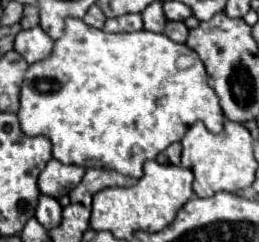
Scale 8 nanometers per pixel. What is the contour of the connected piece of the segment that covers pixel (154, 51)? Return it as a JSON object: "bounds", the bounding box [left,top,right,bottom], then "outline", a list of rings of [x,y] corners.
{"bounds":[19,18,223,178],"outline":[[[67,18],[65,20],[65,34],[55,40],[55,48],[53,54],[41,62],[35,62],[29,66],[23,86],[21,86],[21,108],[19,108],[19,120],[21,120],[21,130],[27,136],[47,136],[53,142],[53,158],[57,158],[59,162],[65,164],[77,164],[83,168],[107,168],[107,170],[117,170],[125,176],[133,176],[133,178],[141,178],[143,176],[143,162],[145,160],[155,160],[155,156],[159,152],[163,152],[169,144],[179,142],[183,138],[183,134],[187,132],[187,128],[191,124],[195,124],[197,120],[201,120],[209,132],[219,134],[223,130],[223,114],[221,114],[221,106],[217,102],[217,94],[215,90],[209,86],[209,76],[205,72],[203,62],[197,58],[197,54],[193,54],[193,50],[189,50],[187,44],[177,44],[173,40],[169,40],[165,34],[155,34],[149,30],[139,30],[139,32],[129,32],[129,34],[107,34],[103,30],[97,30],[93,26],[87,26],[83,20],[79,18]]]}

